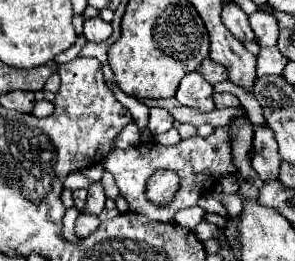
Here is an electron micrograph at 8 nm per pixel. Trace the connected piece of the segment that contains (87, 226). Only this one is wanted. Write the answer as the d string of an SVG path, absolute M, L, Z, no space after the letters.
M80 213L80 217L76 219L76 235L78 237L88 237L90 233L94 233L100 225L100 217L92 215L92 213Z

